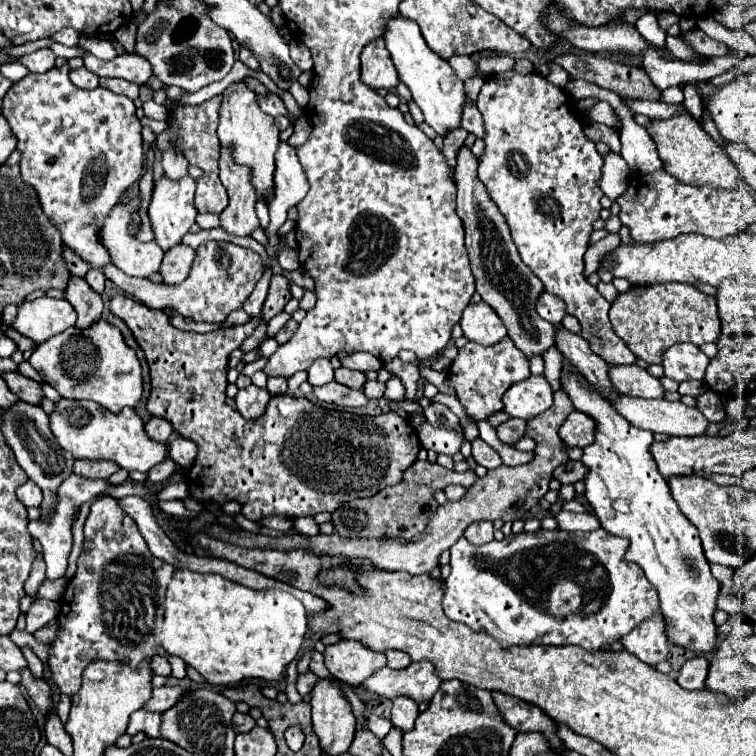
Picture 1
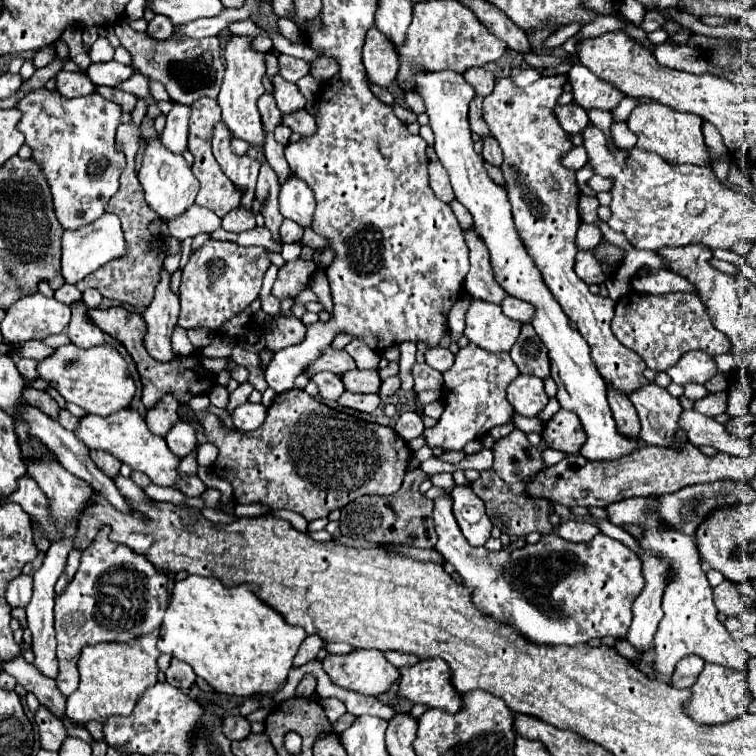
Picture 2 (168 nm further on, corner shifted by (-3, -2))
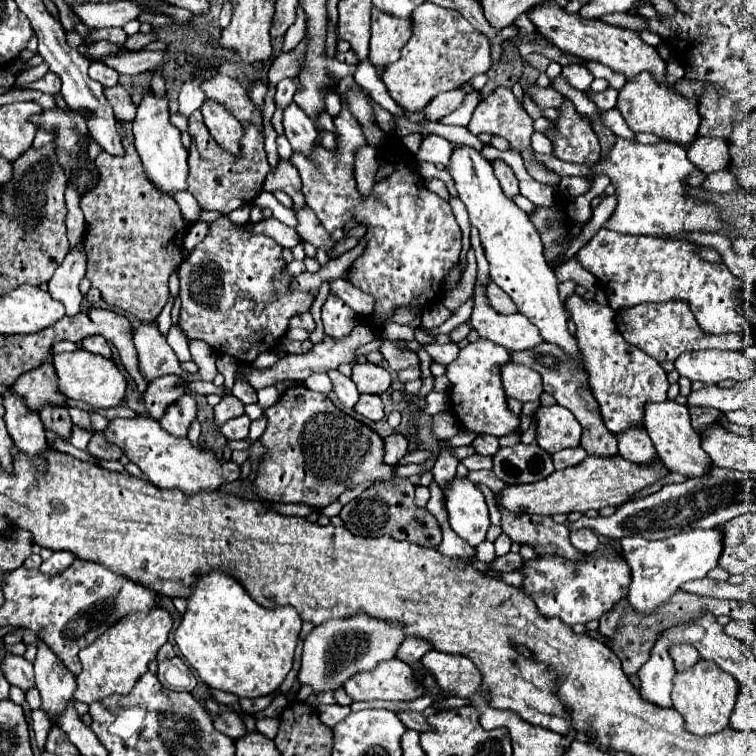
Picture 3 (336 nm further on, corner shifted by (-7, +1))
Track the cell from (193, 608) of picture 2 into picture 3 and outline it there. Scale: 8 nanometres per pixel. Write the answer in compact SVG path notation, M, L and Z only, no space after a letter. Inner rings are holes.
M209 574L195 584L191 594L189 610L175 630L175 644L183 658L197 670L199 678L213 690L231 692L239 698L259 698L275 692L293 666L293 652L297 636L301 632L301 616L293 606L263 608L227 574Z

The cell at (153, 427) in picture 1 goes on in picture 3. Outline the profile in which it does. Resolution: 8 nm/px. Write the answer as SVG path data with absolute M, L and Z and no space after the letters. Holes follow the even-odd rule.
M161 376L157 380L153 380L145 394L143 394L143 400L145 400L145 408L149 412L151 418L159 420L167 406L171 402L175 402L179 396L183 396L185 390L183 390L183 380L179 376Z

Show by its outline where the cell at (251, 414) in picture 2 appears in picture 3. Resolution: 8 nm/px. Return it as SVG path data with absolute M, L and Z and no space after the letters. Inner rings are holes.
M243 414L239 418L233 418L233 420L225 422L219 430L227 440L245 440L247 434L249 434L249 424L251 424L249 416Z

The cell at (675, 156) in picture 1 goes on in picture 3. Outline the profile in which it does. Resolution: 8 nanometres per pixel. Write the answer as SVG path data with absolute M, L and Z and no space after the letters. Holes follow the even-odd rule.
M669 60L663 82L655 80L649 72L641 72L625 82L625 86L619 90L615 108L621 112L621 116L625 118L627 126L633 132L651 132L651 134L657 134L661 138L667 138L671 142L681 142L681 144L687 144L697 138L697 128L701 122L697 114L697 102L695 100L689 102L685 96L681 96L673 88L675 82L683 78L683 74L685 74L683 66L675 60Z

